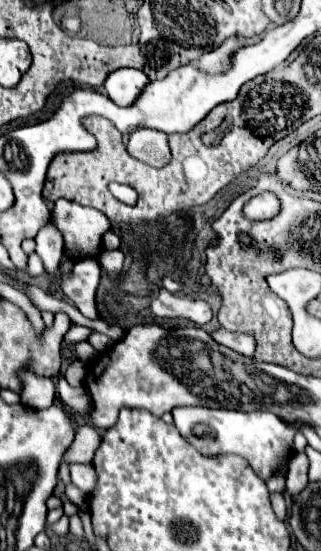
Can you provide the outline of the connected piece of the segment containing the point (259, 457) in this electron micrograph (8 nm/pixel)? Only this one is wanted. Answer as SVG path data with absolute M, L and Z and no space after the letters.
M173 408L173 424L181 432L185 440L189 440L201 454L215 456L215 454L239 454L249 462L253 472L259 478L267 478L273 474L279 456L293 454L293 436L295 428L281 422L269 410L255 410L255 412L237 412L237 410L211 410L211 408Z

